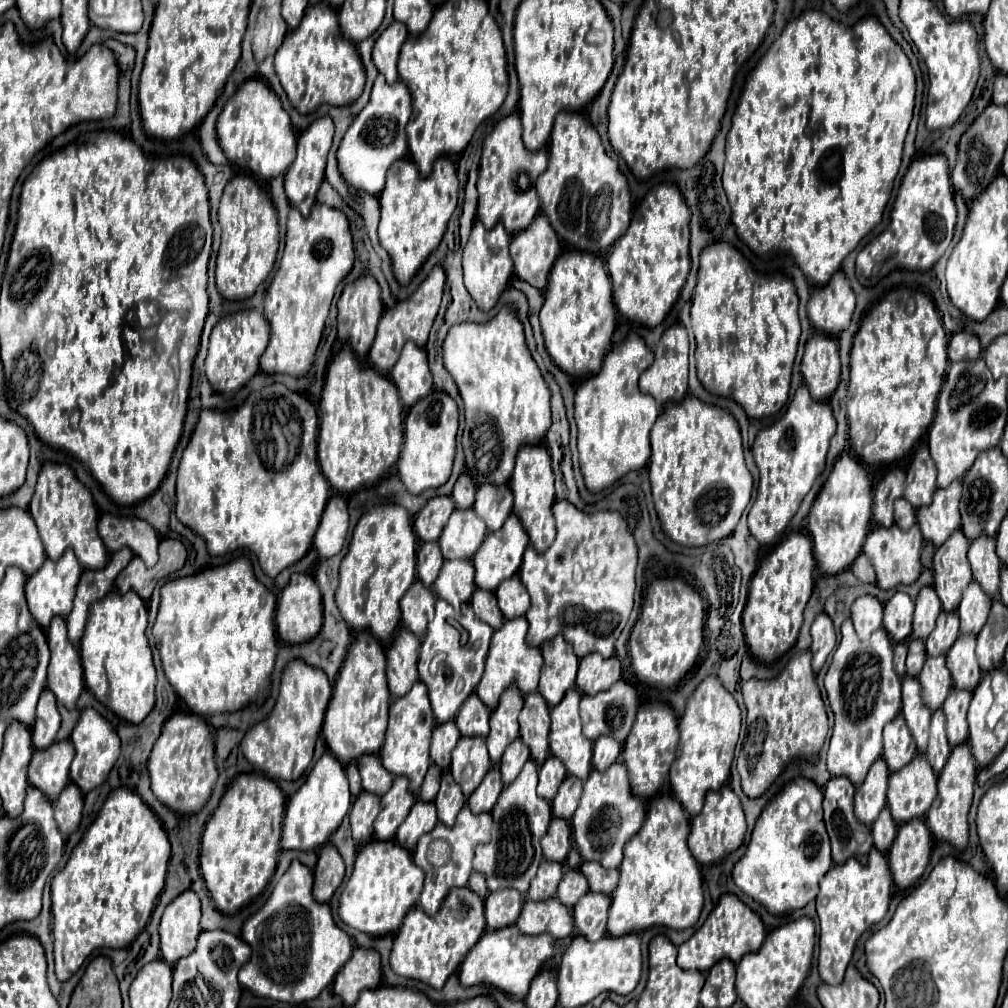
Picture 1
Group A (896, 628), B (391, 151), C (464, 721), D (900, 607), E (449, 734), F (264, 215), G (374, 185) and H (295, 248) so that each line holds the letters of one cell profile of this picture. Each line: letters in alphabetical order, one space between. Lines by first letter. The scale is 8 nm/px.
A D
B G
C
E
F
H

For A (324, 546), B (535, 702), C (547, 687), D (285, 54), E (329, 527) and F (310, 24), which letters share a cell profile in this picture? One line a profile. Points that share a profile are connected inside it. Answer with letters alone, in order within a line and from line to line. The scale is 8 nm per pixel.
A E
B
C
D F

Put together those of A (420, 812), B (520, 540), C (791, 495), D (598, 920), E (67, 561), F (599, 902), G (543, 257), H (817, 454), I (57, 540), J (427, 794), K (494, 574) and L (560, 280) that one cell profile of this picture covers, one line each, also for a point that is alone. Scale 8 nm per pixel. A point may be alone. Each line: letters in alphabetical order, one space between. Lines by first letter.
A
B K
C H
D F
E
G
I
J
L

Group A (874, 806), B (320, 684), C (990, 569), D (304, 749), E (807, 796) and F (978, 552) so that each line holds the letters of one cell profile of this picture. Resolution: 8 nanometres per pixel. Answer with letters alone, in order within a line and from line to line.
A
B D
C F
E

